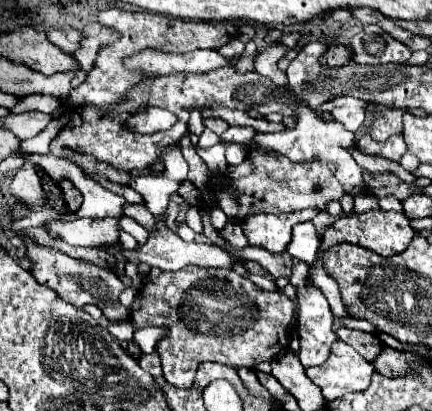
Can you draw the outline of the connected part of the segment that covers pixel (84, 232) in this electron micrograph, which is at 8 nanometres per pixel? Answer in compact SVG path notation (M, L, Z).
M57 216L45 220L45 228L71 246L99 248L119 239L119 220L116 218L79 218L75 222L61 222Z

